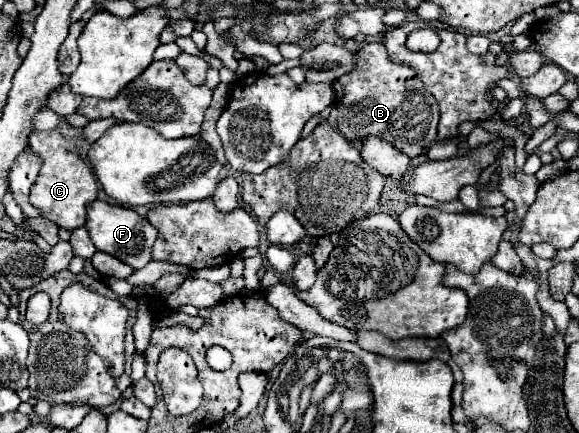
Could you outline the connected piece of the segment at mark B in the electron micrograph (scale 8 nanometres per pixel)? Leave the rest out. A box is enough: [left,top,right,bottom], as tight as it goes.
[332,42,440,158]

